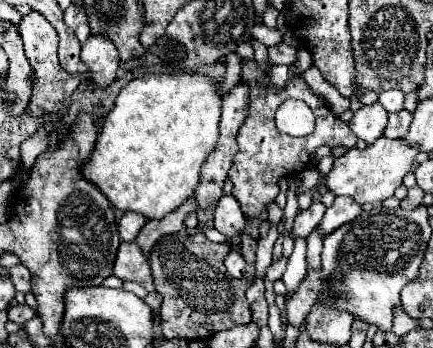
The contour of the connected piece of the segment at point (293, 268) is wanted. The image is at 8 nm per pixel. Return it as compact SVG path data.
M296 238L294 240L294 252L288 258L288 268L282 276L282 282L286 284L288 292L294 292L300 282L304 280L308 270L308 262L306 262L306 240L304 238Z

